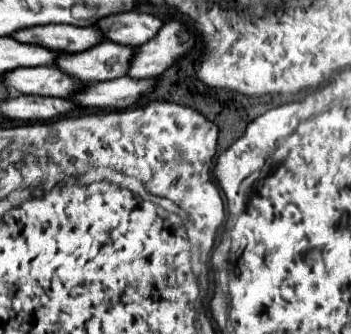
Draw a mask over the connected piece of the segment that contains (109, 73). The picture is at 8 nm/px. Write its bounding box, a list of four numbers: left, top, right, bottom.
[54,41,132,83]

